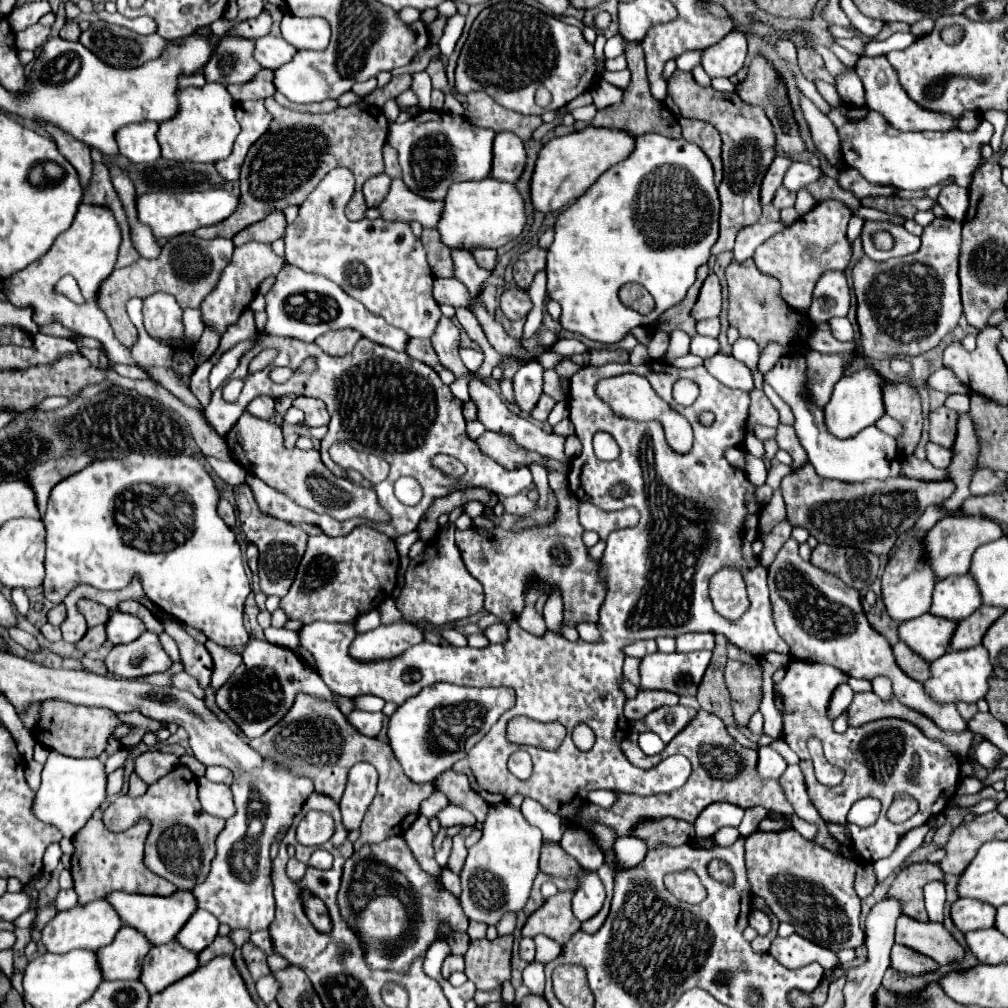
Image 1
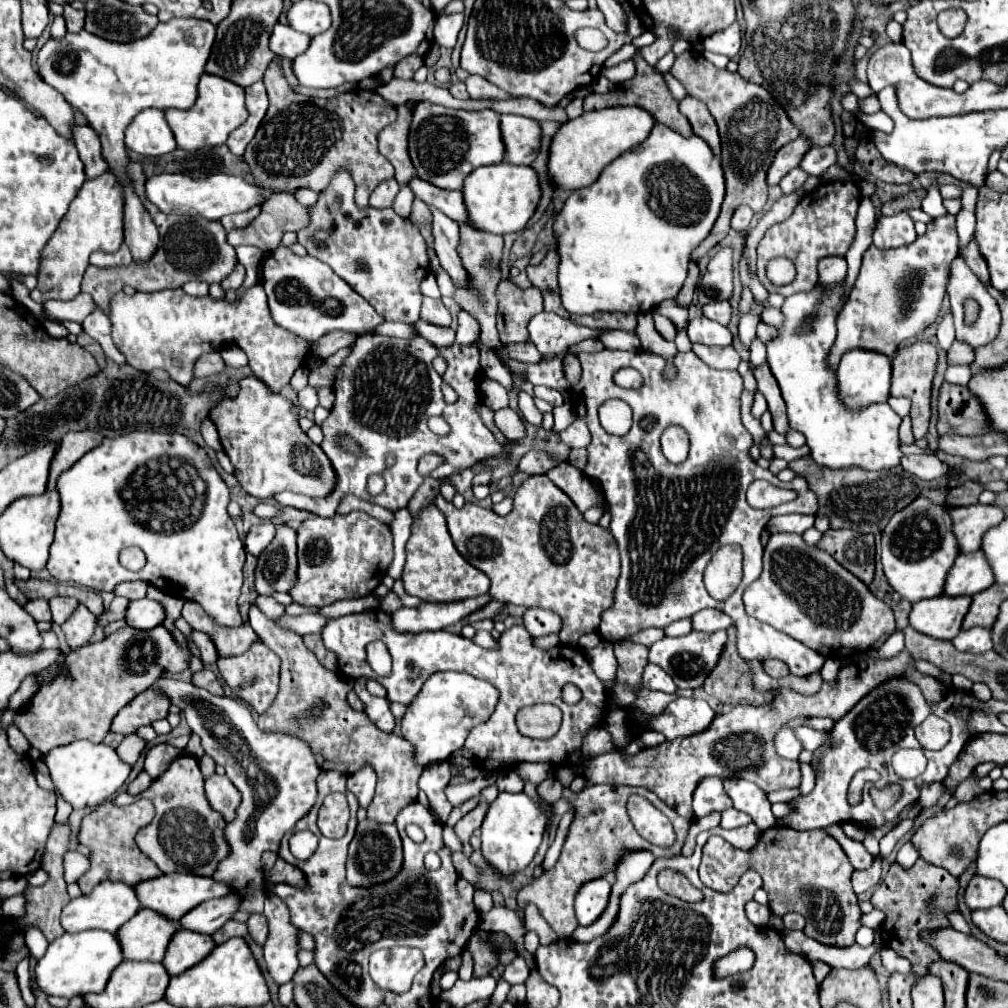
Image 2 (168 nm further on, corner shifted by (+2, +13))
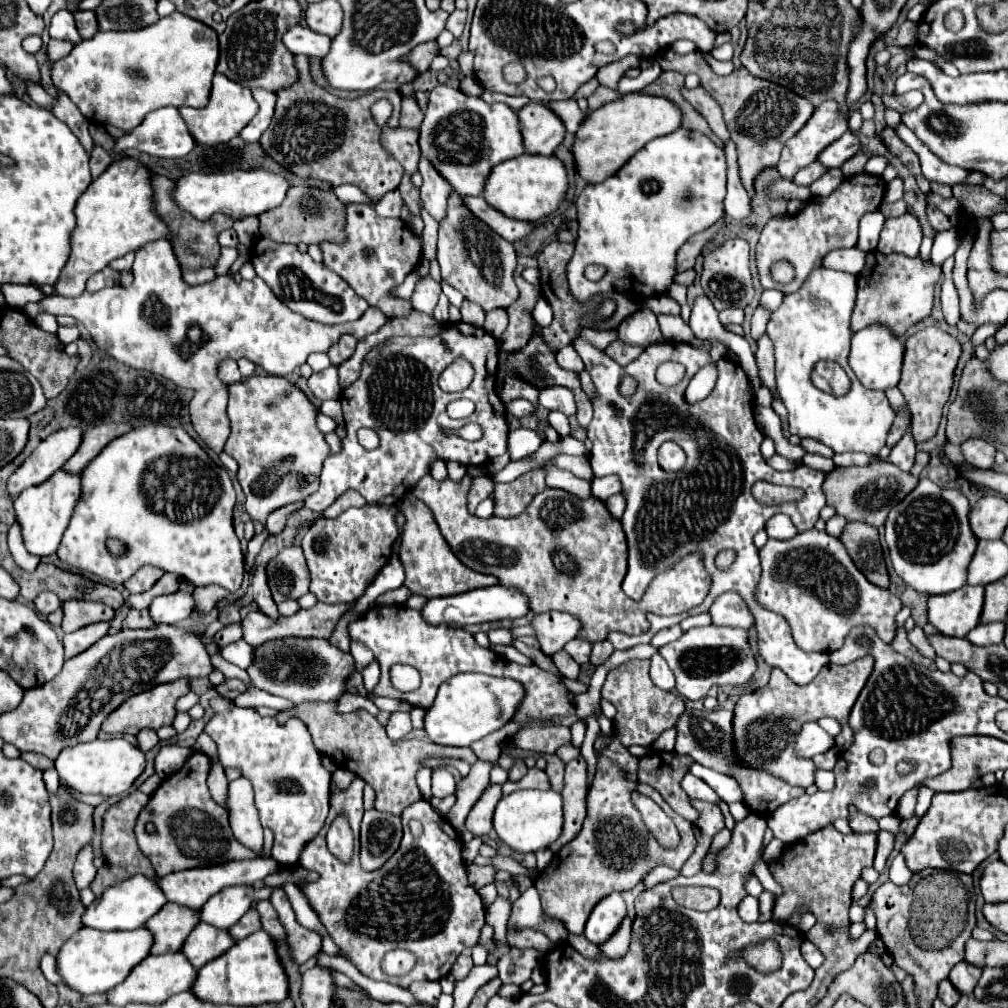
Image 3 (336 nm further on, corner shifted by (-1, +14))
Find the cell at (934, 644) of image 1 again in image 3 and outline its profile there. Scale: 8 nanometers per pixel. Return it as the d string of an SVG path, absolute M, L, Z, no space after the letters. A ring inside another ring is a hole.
M963 586L961 590L929 596L927 620L945 636L963 638L971 628L979 624L983 610L983 588Z

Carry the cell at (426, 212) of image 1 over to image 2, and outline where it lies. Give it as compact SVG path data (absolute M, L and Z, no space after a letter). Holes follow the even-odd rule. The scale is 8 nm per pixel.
M418 177L410 181L410 189L414 191L416 197L420 197L428 205L438 207L450 219L454 219L458 223L468 223L470 225L470 219L466 215L466 205L464 205L464 199L462 199L462 191L438 189L432 183L422 181Z

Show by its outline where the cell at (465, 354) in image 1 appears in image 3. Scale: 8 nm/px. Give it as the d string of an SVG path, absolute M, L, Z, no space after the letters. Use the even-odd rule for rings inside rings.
M517 398L517 400L507 402L507 404L505 404L505 410L507 410L507 414L513 414L513 416L517 416L517 418L521 418L521 416L531 416L531 414L533 414L533 404L527 402L525 398Z

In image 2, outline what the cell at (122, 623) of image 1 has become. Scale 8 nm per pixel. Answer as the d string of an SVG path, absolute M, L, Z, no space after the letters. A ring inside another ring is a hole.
M140 599L140 601L130 601L128 611L126 611L126 623L134 629L150 629L162 625L166 619L166 611L158 601L150 599Z

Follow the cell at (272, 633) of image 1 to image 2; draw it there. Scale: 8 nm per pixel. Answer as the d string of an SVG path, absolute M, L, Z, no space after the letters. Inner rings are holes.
M282 615L278 621L282 621L288 629L296 631L298 635L306 635L306 633L320 633L330 619L324 615L300 615L300 617Z

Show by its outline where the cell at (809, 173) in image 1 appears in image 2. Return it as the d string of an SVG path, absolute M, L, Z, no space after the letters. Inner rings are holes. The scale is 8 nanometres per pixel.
M828 145L828 147L812 147L812 149L804 155L800 167L802 167L806 173L810 173L810 175L820 177L820 175L822 175L828 167L832 167L834 163L836 163L836 151L834 151L832 145Z

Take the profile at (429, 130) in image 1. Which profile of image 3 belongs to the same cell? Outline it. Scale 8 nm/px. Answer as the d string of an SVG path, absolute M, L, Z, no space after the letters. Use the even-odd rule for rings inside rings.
M439 84L429 94L429 106L419 128L419 146L423 158L427 158L461 196L479 196L493 164L517 158L525 152L517 114L507 104L487 104L447 84Z

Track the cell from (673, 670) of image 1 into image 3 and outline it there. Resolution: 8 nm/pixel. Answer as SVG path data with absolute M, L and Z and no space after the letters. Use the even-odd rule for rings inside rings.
M703 626L683 632L675 642L659 648L659 654L669 664L677 678L675 690L689 700L701 700L711 686L719 684L745 684L755 672L755 656L747 644L747 630L725 626Z

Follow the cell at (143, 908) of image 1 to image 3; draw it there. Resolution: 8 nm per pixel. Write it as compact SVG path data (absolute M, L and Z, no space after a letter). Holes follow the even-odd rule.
M255 858L253 862L227 862L215 868L209 866L209 868L191 868L185 872L173 872L165 878L157 878L157 884L169 902L187 906L191 910L199 910L219 890L229 888L229 886L241 886L241 884L253 886L255 882L263 880L267 874L273 874L277 870L279 870L279 864L273 858Z

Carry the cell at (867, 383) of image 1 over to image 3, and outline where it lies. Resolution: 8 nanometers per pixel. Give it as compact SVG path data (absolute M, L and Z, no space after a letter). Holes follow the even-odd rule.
M869 326L859 330L851 338L851 352L849 352L849 366L855 372L857 380L871 390L887 390L895 388L901 378L901 362L903 362L903 342L895 338L883 326Z

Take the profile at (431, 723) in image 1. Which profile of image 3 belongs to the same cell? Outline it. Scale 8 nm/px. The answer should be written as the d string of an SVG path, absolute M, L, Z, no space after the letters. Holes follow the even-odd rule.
M461 672L439 686L435 702L425 712L425 732L441 746L471 746L471 742L503 728L523 698L523 686L511 678Z

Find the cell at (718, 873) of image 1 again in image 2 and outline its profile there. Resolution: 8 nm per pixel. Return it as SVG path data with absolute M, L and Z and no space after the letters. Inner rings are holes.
M774 825L772 829L764 831L760 837L760 843L752 851L740 851L726 843L722 837L710 837L708 843L704 845L702 853L702 865L700 865L700 879L706 887L718 891L718 893L728 893L732 885L738 881L738 871L736 869L748 869L754 867L762 879L764 879L764 891L768 893L768 907L776 917L784 917L784 913L796 911L806 919L804 935L816 939L818 943L830 945L830 947L850 947L854 945L854 935L860 929L860 909L856 895L852 891L852 873L854 867L848 861L848 855L840 847L840 843L826 831L794 831L788 827Z

